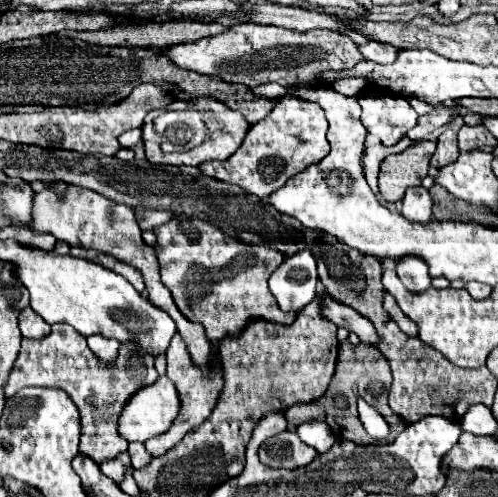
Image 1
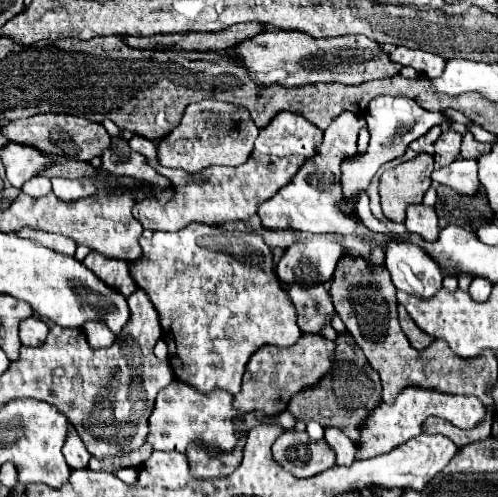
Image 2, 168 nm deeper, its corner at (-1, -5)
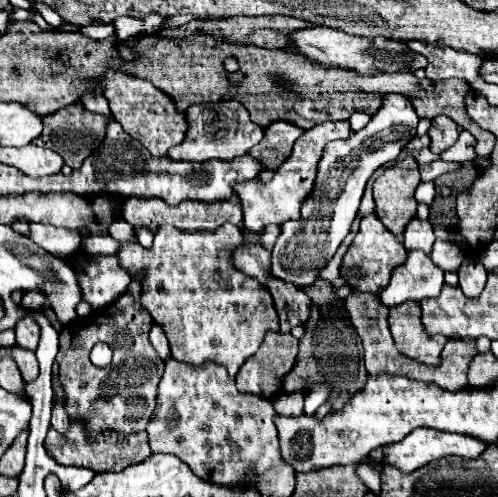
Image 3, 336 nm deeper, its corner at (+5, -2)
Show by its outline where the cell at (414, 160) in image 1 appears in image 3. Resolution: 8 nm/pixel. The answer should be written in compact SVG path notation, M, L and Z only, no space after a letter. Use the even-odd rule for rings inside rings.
M413 156L395 162L391 168L385 168L383 174L375 180L375 214L393 234L401 234L407 222L415 216L417 200L413 194L419 182L419 164Z

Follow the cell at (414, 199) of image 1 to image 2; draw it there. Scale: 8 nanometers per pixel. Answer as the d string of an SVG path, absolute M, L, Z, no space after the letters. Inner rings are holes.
M411 205L407 209L407 219L405 227L409 233L421 235L425 241L435 241L439 235L439 225L437 225L437 215L433 207L421 205Z

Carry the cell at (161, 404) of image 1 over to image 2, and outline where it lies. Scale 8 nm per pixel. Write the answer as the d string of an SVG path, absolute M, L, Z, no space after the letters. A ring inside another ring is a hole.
M173 381L167 387L163 387L157 395L155 409L153 409L151 419L149 419L147 441L151 443L153 449L179 451L179 453L185 453L189 443L203 443L209 455L221 455L225 451L235 449L235 445L241 437L241 431L243 431L243 435L247 435L253 427L257 427L261 423L273 423L273 425L283 427L283 431L291 431L297 421L289 411L283 411L279 415L267 415L263 411L241 413L233 407L233 395L223 391L223 389L215 389L211 393L201 393L187 383ZM235 417L241 417L245 425L235 429L235 425L233 425Z

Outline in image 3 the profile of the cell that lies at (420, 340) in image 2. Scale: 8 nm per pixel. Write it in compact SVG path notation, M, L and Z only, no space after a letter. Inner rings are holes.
M405 302L389 308L389 326L395 346L401 354L423 362L439 364L441 350L447 342L445 336L429 336L421 324L421 308L417 302Z

